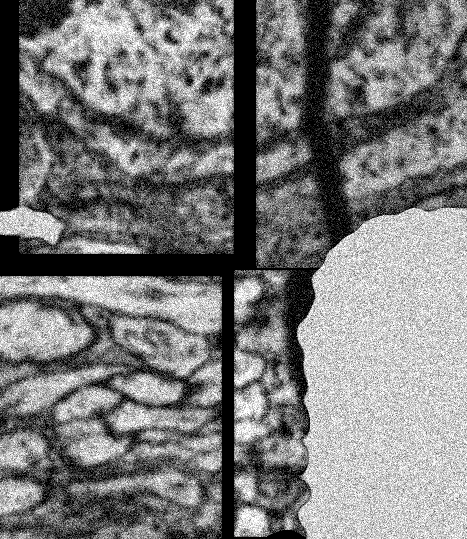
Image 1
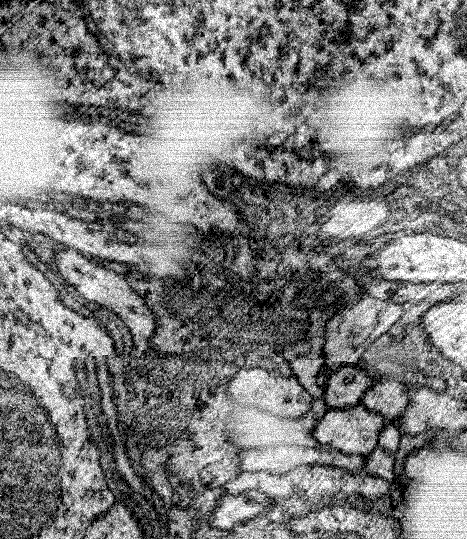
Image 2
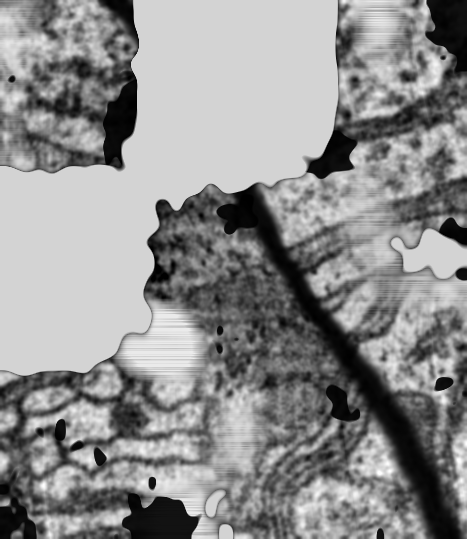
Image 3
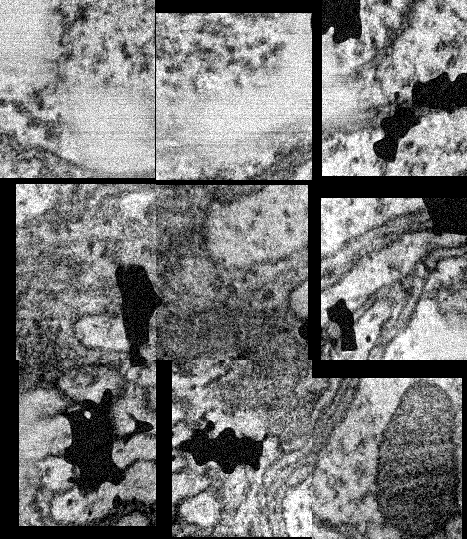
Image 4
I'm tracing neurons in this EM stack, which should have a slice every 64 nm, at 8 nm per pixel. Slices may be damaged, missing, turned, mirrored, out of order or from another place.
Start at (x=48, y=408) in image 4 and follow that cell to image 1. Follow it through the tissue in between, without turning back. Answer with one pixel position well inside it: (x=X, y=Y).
(x=85, y=403)

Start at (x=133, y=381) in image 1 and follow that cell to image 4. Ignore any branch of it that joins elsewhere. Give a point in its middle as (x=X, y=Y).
(x=93, y=386)

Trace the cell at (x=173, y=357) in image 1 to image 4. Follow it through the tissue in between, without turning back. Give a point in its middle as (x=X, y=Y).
(x=102, y=331)

